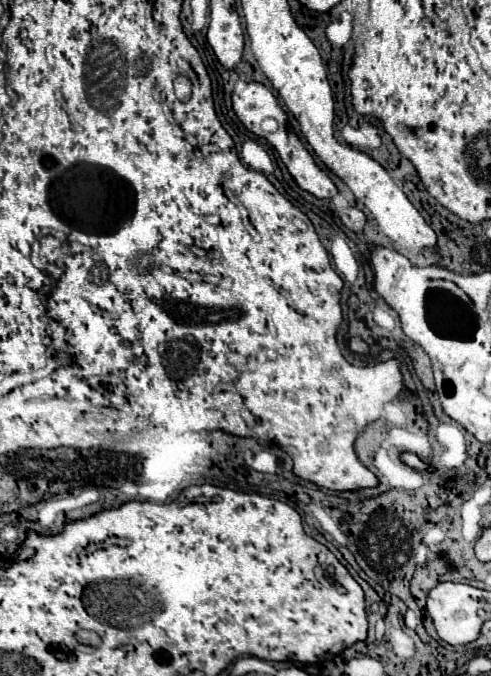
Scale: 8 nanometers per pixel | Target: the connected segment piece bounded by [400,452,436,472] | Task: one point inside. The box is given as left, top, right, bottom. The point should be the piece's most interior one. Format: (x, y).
(412, 460)

